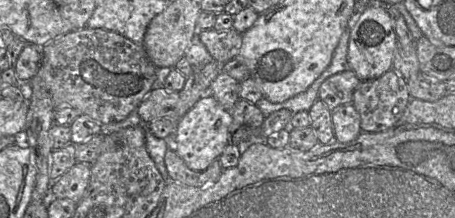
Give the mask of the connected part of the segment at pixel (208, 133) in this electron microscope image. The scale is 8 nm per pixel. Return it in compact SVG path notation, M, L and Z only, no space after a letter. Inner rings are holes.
M203 97L180 119L174 134L164 138L168 149L173 149L192 170L204 170L218 159L229 143L229 128L232 123L231 111L223 107L214 97Z

